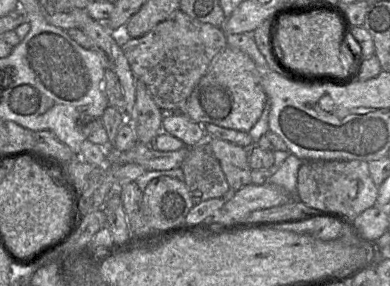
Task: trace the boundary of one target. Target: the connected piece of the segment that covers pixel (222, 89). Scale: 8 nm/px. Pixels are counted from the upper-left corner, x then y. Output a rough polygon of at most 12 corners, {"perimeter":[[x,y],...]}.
{"perimeter":[[228,46],[179,113],[248,133],[267,102],[261,72]]}

